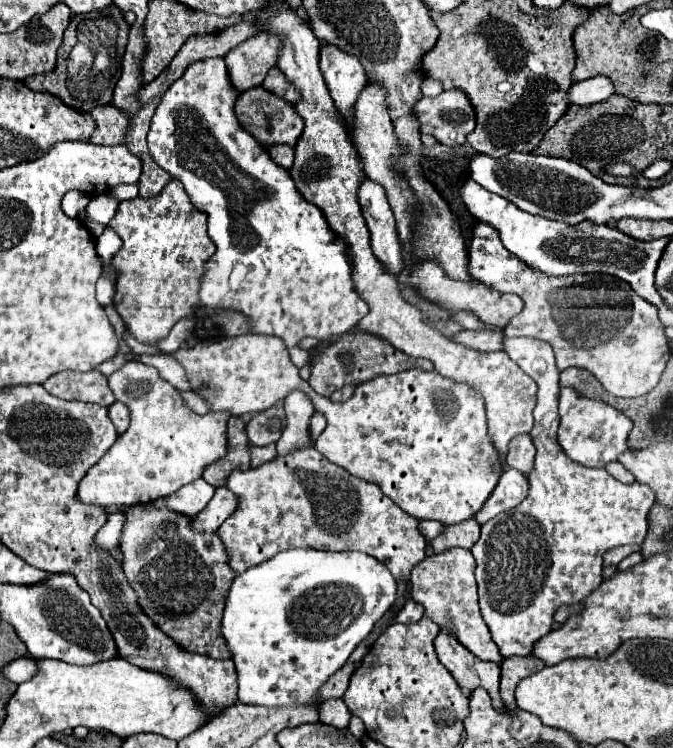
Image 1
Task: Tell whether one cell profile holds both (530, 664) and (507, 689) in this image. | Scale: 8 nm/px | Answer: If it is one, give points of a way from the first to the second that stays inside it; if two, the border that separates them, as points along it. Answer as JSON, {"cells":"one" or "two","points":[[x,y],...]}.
{"cells":"one","points":[[518,669],[514,676]]}

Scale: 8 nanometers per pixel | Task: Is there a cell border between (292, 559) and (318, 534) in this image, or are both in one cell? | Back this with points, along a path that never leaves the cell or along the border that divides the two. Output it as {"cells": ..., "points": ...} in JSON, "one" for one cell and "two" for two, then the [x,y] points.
{"cells":"two","points":[[240,574],[250,570],[250,567],[257,567],[265,563],[268,559],[282,551],[293,548],[310,548],[333,552],[361,551],[369,555]]}

